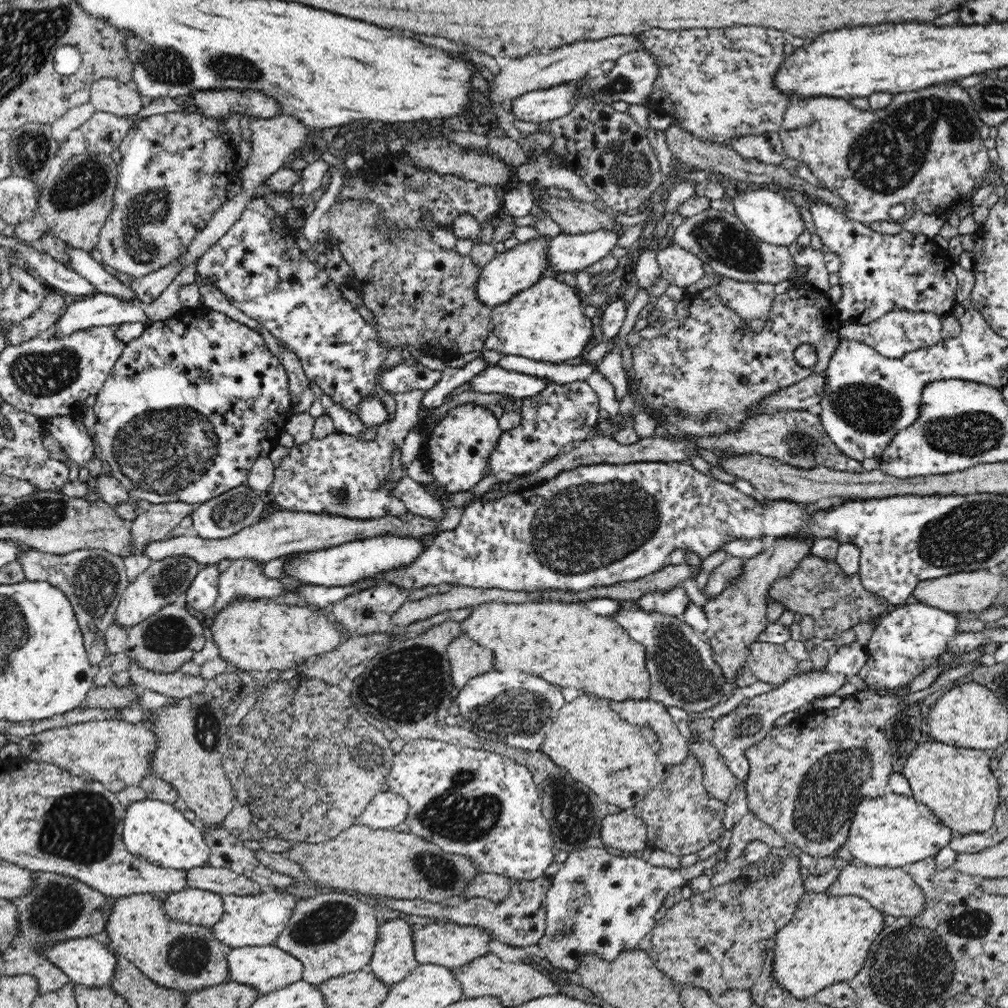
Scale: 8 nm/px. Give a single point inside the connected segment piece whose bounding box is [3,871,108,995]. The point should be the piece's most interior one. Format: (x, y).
(59, 907)

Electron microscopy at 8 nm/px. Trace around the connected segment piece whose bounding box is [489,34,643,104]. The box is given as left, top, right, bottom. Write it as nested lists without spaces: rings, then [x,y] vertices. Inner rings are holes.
[[[614,35],[612,38],[602,38],[602,40],[578,41],[565,44],[562,48],[554,50],[549,54],[536,54],[536,56],[526,56],[520,60],[510,60],[500,74],[496,76],[492,88],[490,88],[490,101],[500,104],[500,102],[514,100],[523,94],[534,90],[544,90],[564,82],[576,81],[584,78],[590,73],[595,73],[602,62],[606,60],[616,60],[623,54],[637,51],[643,48],[643,38],[636,35]]]

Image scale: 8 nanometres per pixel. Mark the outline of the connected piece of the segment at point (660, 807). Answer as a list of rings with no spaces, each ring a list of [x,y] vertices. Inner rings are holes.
[[[688,754],[684,764],[679,766],[665,766],[658,763],[656,768],[659,782],[657,785],[643,796],[643,799],[632,808],[632,812],[644,819],[647,830],[649,831],[649,846],[654,846],[670,852],[676,856],[684,856],[684,854],[694,854],[698,850],[702,850],[704,846],[708,846],[712,841],[716,840],[722,832],[722,818],[725,814],[725,803],[716,799],[706,791],[702,780],[702,768],[696,761],[694,756]]]

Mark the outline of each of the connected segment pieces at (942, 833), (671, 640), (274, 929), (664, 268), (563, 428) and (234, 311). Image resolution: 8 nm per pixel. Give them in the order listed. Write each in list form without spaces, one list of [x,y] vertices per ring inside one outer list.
[[[888,791],[882,798],[862,799],[852,819],[844,846],[857,864],[867,867],[903,867],[936,856],[949,846],[952,829],[913,796]]]
[[[637,600],[618,601],[617,612],[610,618],[626,630],[629,638],[646,650],[646,670],[650,675],[650,698],[664,706],[677,706],[687,713],[705,712],[718,702],[728,700],[737,688],[727,684],[720,667],[714,663],[711,647],[683,619],[640,608]]]
[[[266,889],[260,896],[221,895],[224,912],[220,920],[211,926],[212,935],[230,948],[272,945],[278,938],[296,906],[295,896],[280,890]]]
[[[678,244],[662,247],[656,260],[662,278],[670,285],[687,288],[704,277],[702,260]]]
[[[576,381],[568,384],[547,383],[540,392],[534,396],[528,396],[522,399],[520,413],[522,421],[518,426],[503,431],[498,436],[498,444],[488,456],[488,474],[496,474],[501,470],[510,474],[517,474],[520,477],[535,473],[544,463],[549,462],[559,454],[565,452],[571,445],[585,441],[589,438],[590,430],[599,422],[598,415],[598,397],[594,390],[586,381]]]
[[[196,275],[194,282],[197,284],[200,293],[204,296],[204,303],[209,309],[222,312],[233,320],[238,321],[238,323],[244,324],[262,335],[262,326],[260,326],[260,323],[253,318],[250,318],[250,316],[246,316],[243,312],[240,312],[235,306],[232,306],[232,304],[226,300],[224,294],[212,285],[211,281],[201,279]]]

